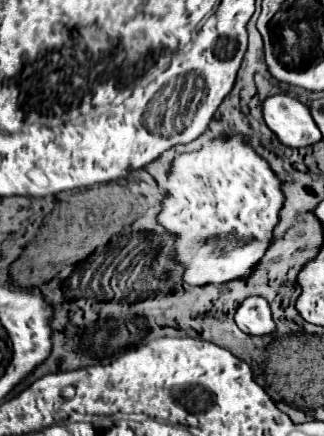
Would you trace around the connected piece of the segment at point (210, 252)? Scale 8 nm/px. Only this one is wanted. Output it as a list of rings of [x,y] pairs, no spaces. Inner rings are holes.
[[[234,132],[222,134],[206,142],[200,150],[176,154],[168,170],[166,194],[160,202],[162,206],[156,222],[170,236],[174,236],[172,260],[182,266],[182,282],[188,286],[206,286],[244,280],[254,272],[254,268],[266,254],[264,248],[272,244],[272,230],[276,228],[280,210],[284,206],[284,192],[282,178],[270,168],[270,164],[262,156],[258,156],[258,152],[252,148],[244,134]]]

